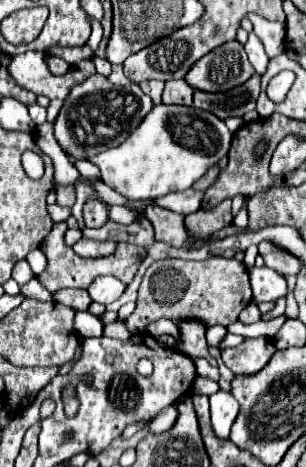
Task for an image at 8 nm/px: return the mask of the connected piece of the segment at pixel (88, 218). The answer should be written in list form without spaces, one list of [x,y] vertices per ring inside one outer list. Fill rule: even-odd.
[[[87,201],[83,207],[83,219],[85,219],[87,227],[99,227],[109,219],[109,215],[107,215],[107,209],[103,203]]]

